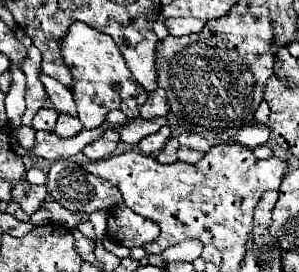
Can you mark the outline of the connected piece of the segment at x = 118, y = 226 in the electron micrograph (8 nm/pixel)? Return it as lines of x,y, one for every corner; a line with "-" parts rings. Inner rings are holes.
120,203
120,207
114,207
108,213
106,233
110,239
118,241
124,247
144,247
160,237
160,227

